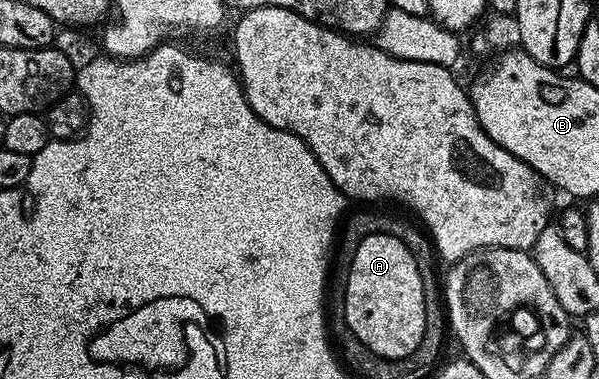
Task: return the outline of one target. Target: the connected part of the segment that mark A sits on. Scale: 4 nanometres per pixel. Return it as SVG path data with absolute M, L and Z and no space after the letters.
M384 231L366 233L358 243L354 256L350 259L350 268L346 271L346 296L342 299L342 311L346 314L349 334L358 338L361 346L372 349L385 359L407 359L422 344L426 328L426 294L416 257L408 245L397 235Z

